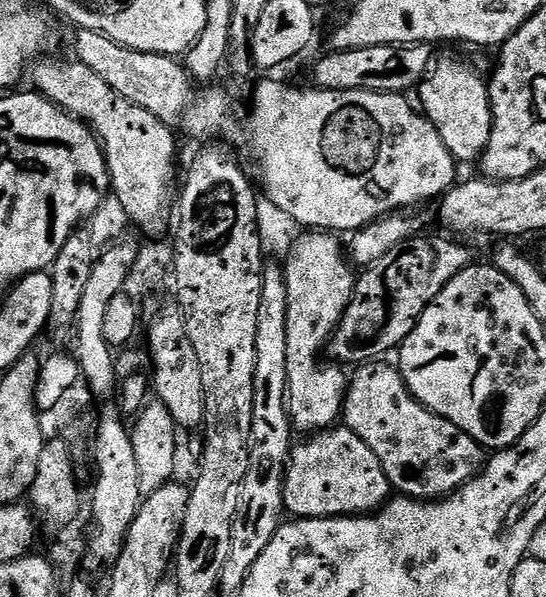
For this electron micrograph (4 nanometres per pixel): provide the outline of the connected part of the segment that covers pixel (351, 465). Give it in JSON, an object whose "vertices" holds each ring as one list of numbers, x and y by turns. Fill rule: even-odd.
{"vertices":[[338,424,333,428,311,433,307,442,293,447,290,461,286,463,284,504,286,514,294,518,345,518,347,516,369,516,382,509,392,497,392,487,384,472,384,464,376,460,376,452,356,436,354,430]]}

